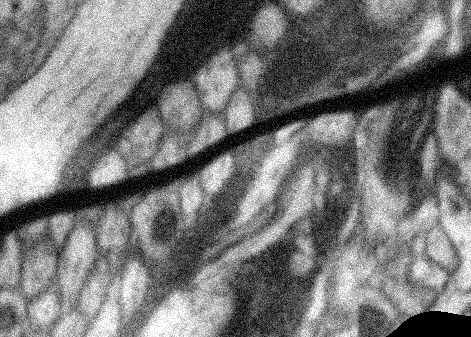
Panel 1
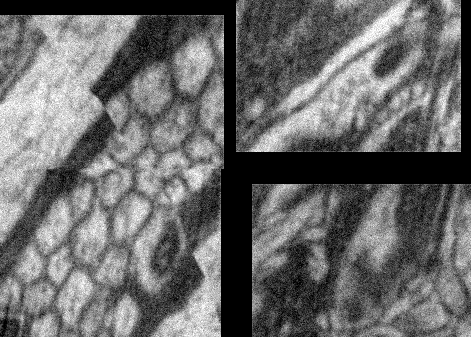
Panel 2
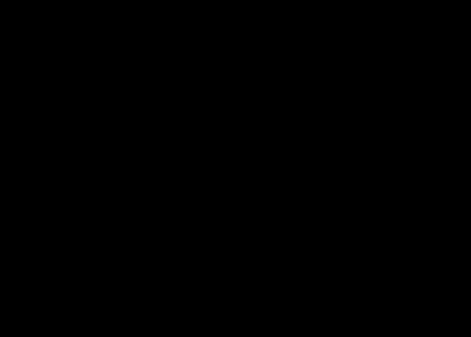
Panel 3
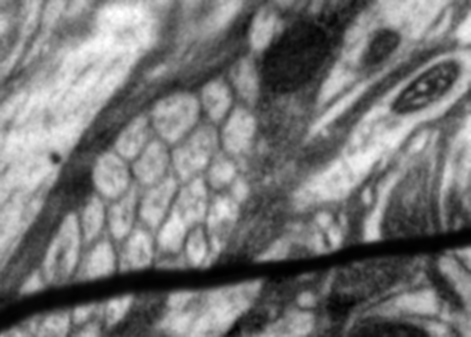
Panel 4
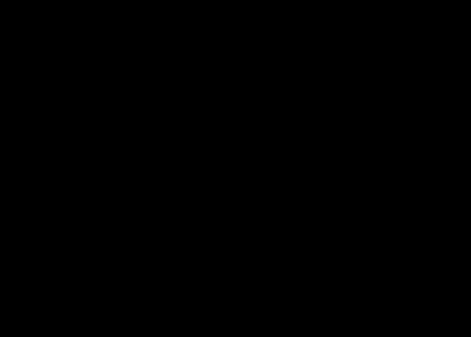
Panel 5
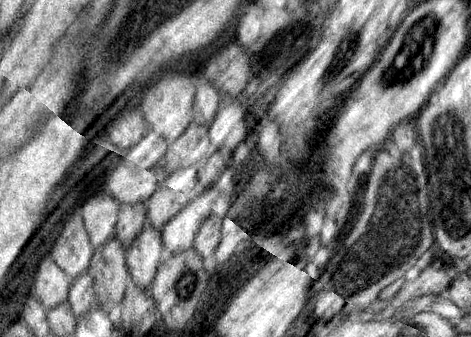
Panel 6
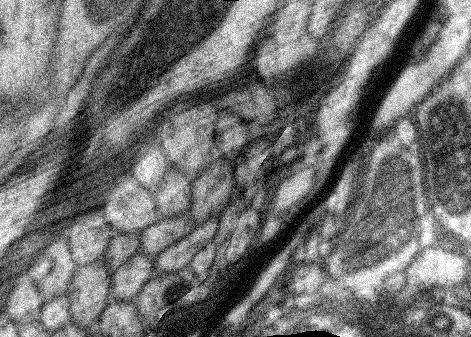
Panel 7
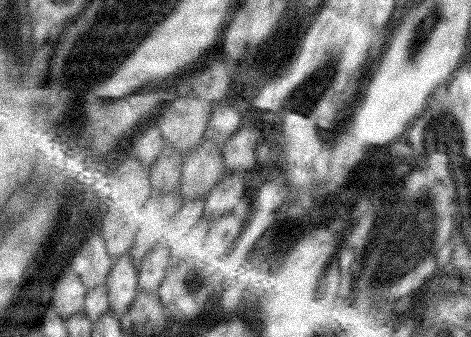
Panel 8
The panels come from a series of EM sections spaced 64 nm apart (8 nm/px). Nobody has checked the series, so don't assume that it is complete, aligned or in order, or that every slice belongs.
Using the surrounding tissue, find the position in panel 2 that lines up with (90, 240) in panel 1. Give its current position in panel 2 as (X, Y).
(87, 269)

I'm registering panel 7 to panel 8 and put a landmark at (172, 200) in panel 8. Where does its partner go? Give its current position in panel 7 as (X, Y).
(181, 231)

